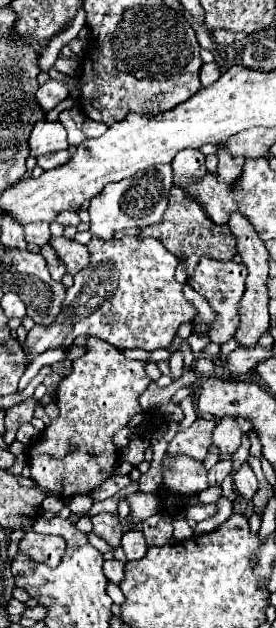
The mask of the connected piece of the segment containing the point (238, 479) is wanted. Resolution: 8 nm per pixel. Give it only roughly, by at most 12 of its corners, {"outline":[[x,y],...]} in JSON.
{"outline":[[248,463],[234,475],[234,487],[242,497],[252,499],[258,479]]}

